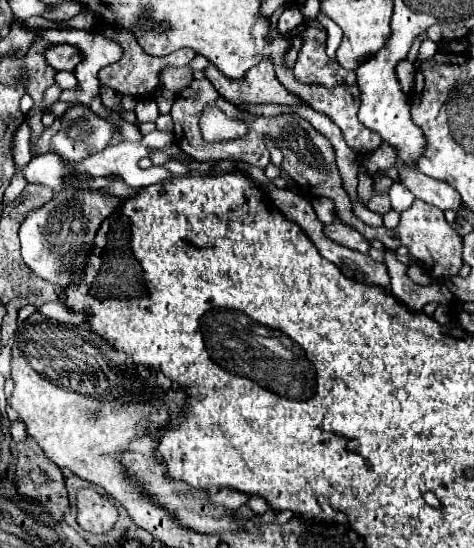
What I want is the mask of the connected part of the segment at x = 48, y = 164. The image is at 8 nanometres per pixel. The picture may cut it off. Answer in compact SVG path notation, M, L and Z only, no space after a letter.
M47 152L41 156L35 156L27 166L25 166L25 178L27 182L39 182L43 186L51 186L53 190L59 190L63 182L71 182L71 166L63 166L63 160L57 158L57 154Z

